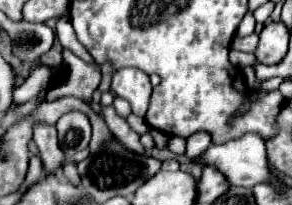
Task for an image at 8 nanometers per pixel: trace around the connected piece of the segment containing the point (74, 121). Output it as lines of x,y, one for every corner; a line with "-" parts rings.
67,112
57,120
59,146
67,158
73,158
75,152
85,150
91,140
91,124
83,112

